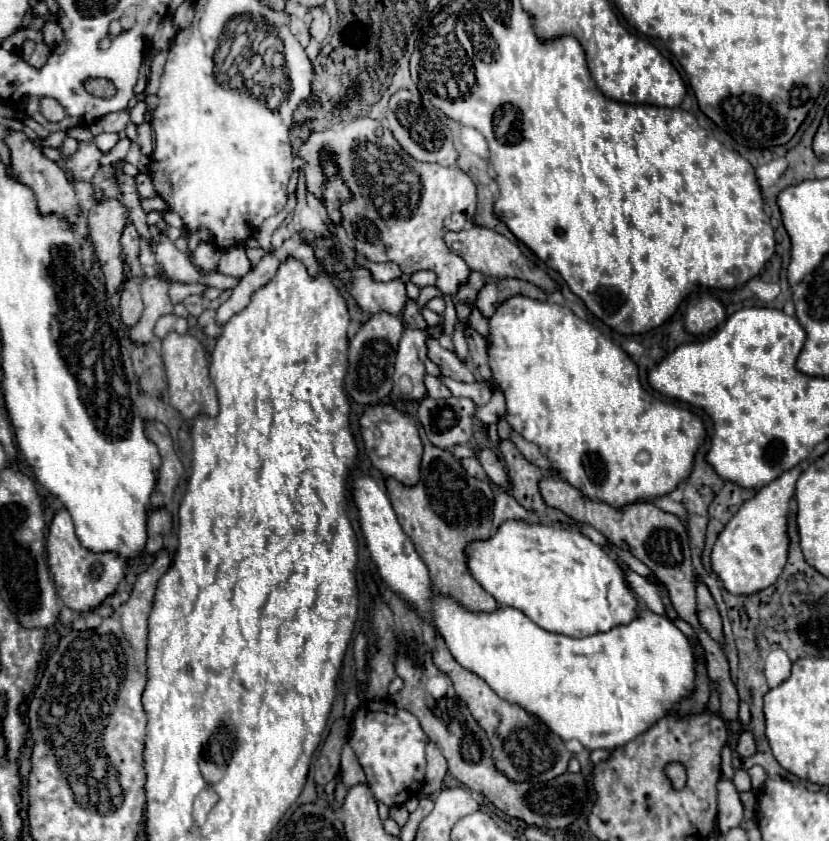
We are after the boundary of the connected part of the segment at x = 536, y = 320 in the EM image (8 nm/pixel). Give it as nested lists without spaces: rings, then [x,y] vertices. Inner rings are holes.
[[[513,296],[505,304],[497,308],[497,312],[489,320],[489,366],[493,370],[495,384],[501,386],[507,402],[507,416],[505,420],[513,426],[515,432],[519,432],[525,440],[537,444],[541,448],[541,454],[551,462],[551,468],[565,478],[569,484],[573,484],[577,490],[583,492],[589,500],[605,502],[613,508],[623,508],[627,504],[635,502],[653,502],[655,498],[661,498],[669,492],[673,492],[689,472],[693,472],[693,456],[697,454],[701,442],[705,442],[705,426],[699,416],[691,414],[685,408],[679,408],[675,404],[665,404],[663,400],[653,398],[639,382],[639,368],[633,360],[629,360],[629,354],[613,344],[609,338],[605,338],[597,328],[593,328],[589,322],[577,318],[569,308],[563,308],[559,304],[549,304],[541,300],[531,300],[525,296]]]

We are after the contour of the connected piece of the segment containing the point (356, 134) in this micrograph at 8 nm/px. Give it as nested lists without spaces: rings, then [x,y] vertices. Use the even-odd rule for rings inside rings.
[[[355,118],[343,126],[311,134],[299,150],[307,190],[319,200],[325,186],[323,152],[333,154],[333,162],[351,192],[351,198],[341,202],[341,226],[355,242],[355,250],[363,252],[371,262],[395,262],[409,276],[419,270],[433,271],[437,274],[436,286],[455,296],[467,284],[471,268],[445,246],[443,236],[447,228],[465,228],[473,220],[477,206],[473,180],[459,168],[417,162],[401,150],[389,128],[381,122]]]

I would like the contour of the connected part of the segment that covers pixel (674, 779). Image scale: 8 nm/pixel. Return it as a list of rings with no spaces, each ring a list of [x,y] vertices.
[[[671,762],[667,768],[665,768],[665,774],[671,782],[671,786],[675,790],[681,790],[685,786],[685,778],[687,778],[687,772],[685,772],[685,766],[679,764],[679,762]]]

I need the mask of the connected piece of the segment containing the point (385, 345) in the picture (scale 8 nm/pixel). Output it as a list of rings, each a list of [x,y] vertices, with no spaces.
[[[387,312],[373,314],[355,334],[355,338],[349,344],[347,352],[347,374],[345,374],[345,392],[359,404],[379,404],[391,394],[393,384],[393,362],[397,354],[397,344],[403,334],[405,326],[399,316],[391,316]]]

